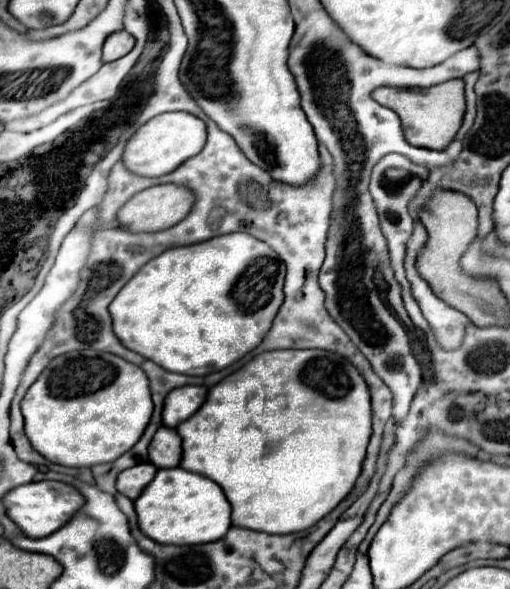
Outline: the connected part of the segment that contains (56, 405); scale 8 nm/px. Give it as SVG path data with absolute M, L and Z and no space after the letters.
M79 350L61 354L47 364L21 400L21 412L23 418L27 418L27 436L41 456L61 466L91 468L95 464L117 460L129 448L133 448L133 444L137 444L151 420L153 400L149 380L141 368L109 352Z

